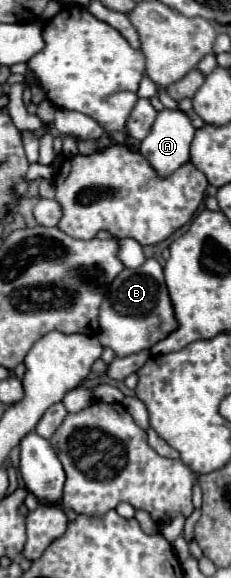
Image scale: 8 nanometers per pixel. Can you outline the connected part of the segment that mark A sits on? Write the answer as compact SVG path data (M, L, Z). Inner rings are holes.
M163 109L157 113L149 135L141 141L139 151L149 159L151 167L167 177L189 161L195 127L183 111Z

